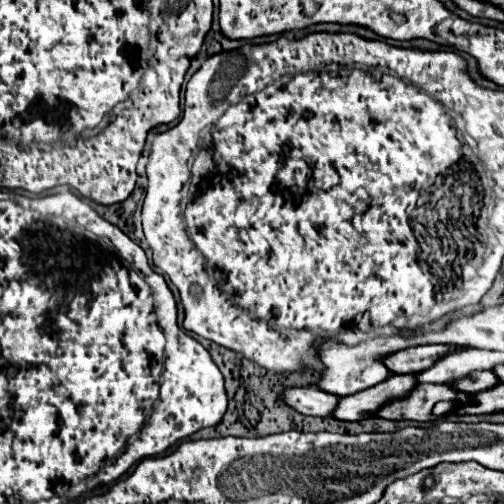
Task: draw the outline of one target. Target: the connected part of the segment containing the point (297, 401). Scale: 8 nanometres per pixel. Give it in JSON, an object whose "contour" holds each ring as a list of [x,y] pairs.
{"contour":[[[290,388],[284,392],[284,400],[286,404],[294,410],[298,410],[300,414],[308,414],[308,416],[330,416],[332,408],[336,408],[336,404],[342,400],[340,396],[332,396],[328,392],[322,392],[318,388]]]}

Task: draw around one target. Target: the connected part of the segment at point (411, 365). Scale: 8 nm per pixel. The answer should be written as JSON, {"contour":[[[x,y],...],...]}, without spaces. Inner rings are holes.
{"contour":[[[426,344],[426,346],[412,346],[406,350],[400,350],[384,360],[390,372],[394,374],[418,374],[428,370],[432,364],[436,364],[442,356],[448,352],[456,352],[460,346],[446,346],[446,344]]]}

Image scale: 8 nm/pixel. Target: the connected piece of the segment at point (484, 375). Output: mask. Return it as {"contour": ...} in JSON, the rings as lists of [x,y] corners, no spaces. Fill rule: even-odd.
{"contour":[[[478,371],[473,374],[474,379],[466,378],[466,380],[460,380],[456,384],[452,384],[456,390],[462,390],[462,392],[470,392],[470,394],[476,394],[476,392],[482,392],[496,384],[500,384],[499,379],[492,371]]]}

